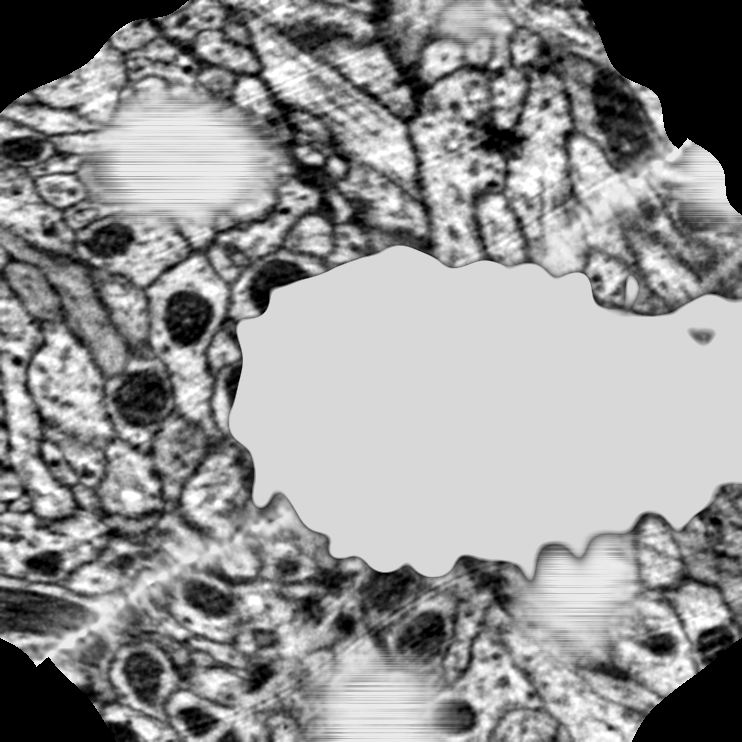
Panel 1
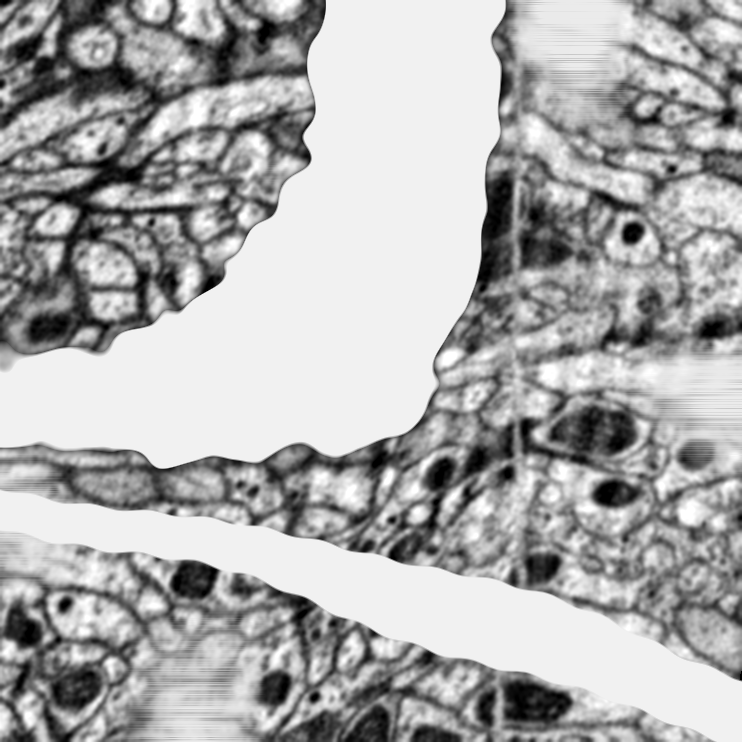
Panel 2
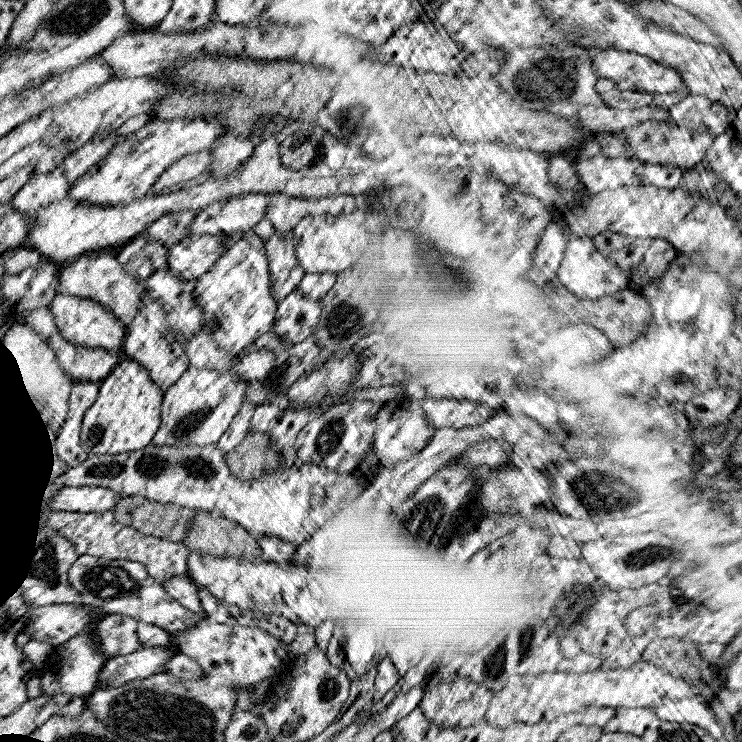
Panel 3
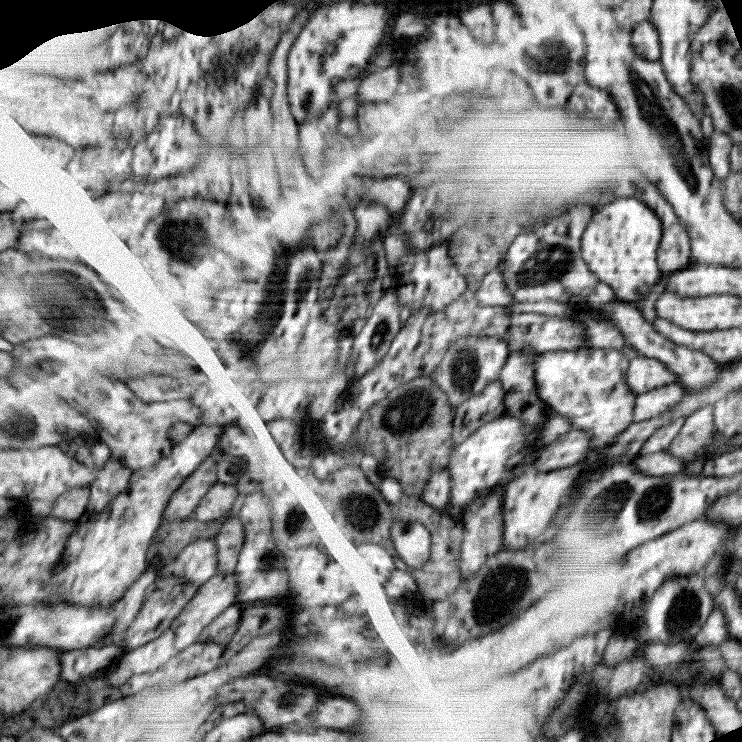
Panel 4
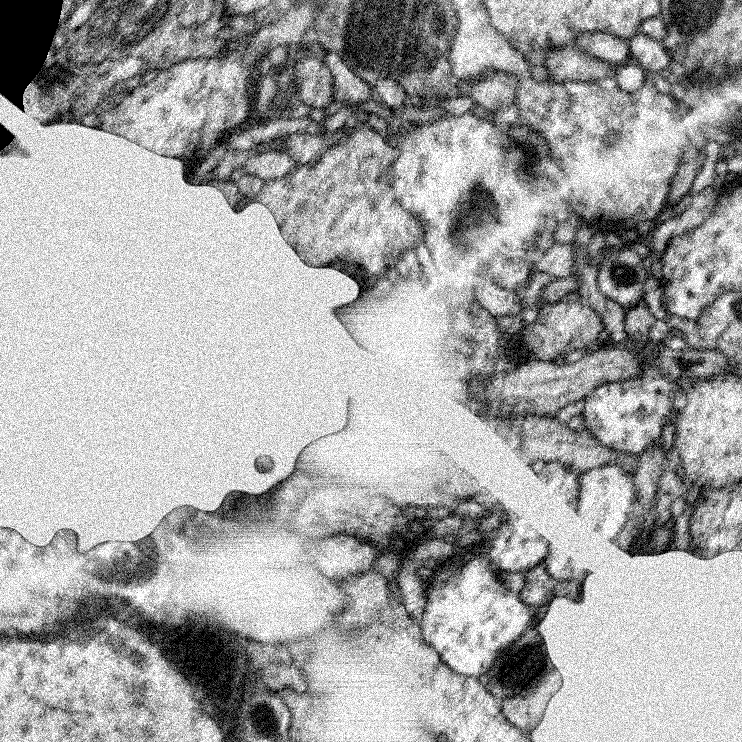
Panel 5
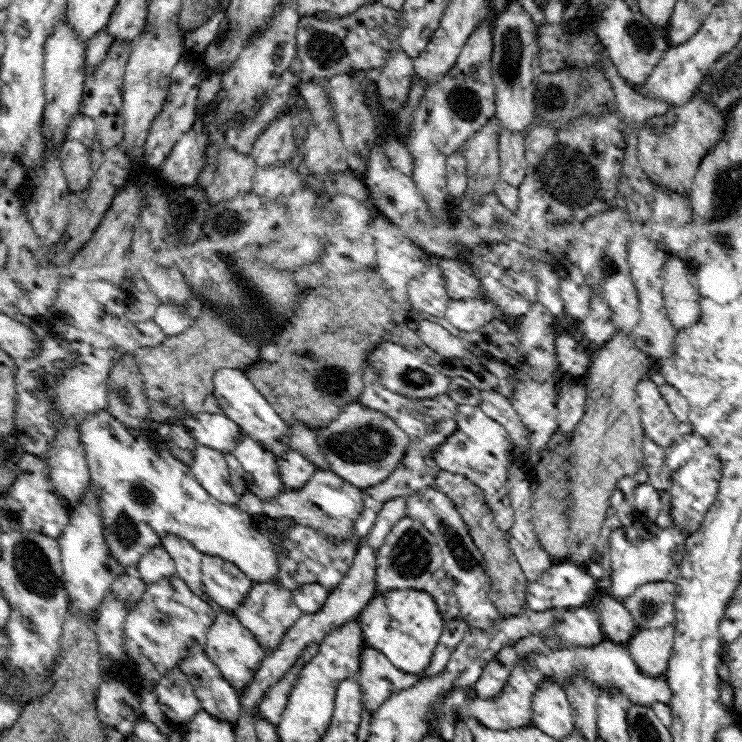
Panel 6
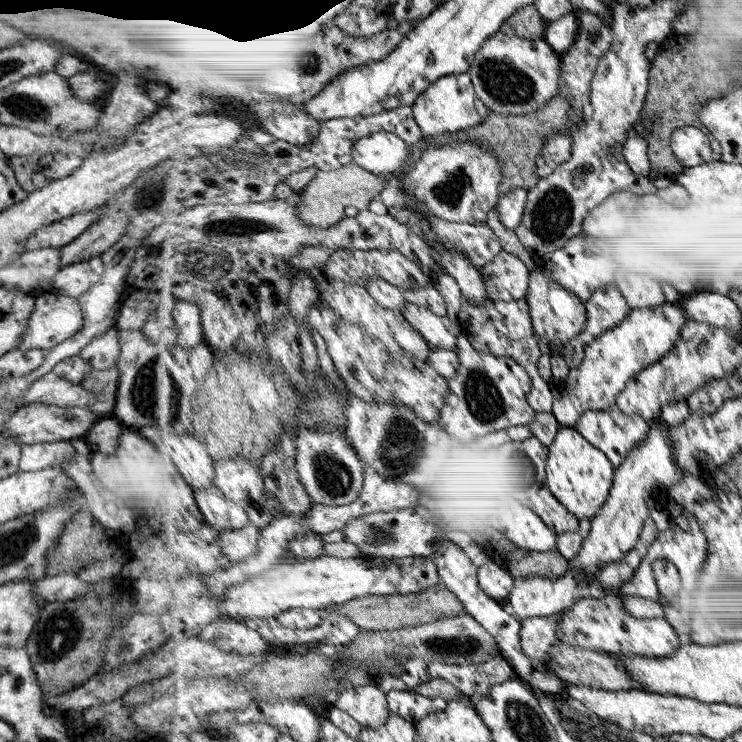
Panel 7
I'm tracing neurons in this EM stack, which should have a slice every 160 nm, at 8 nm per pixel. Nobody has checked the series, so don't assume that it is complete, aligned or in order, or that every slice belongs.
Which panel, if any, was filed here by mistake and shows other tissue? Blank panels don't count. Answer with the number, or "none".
5

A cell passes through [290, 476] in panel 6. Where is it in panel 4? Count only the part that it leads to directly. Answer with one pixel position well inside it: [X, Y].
[482, 407]

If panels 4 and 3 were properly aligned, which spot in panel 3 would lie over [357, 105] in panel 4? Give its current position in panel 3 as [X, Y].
[297, 658]

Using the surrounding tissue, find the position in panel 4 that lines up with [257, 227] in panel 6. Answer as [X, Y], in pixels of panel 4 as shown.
[271, 527]

